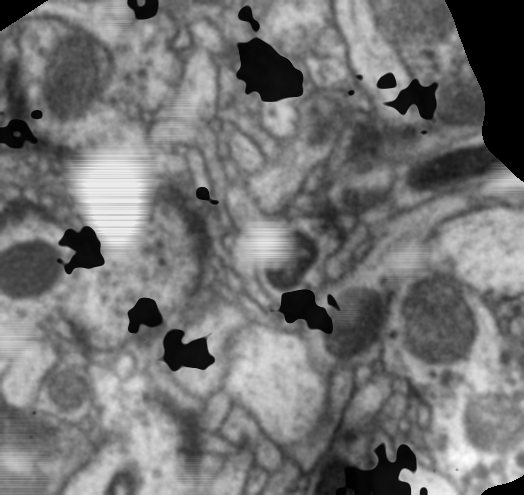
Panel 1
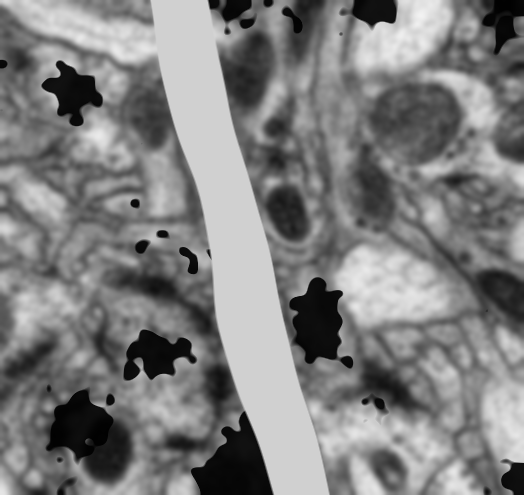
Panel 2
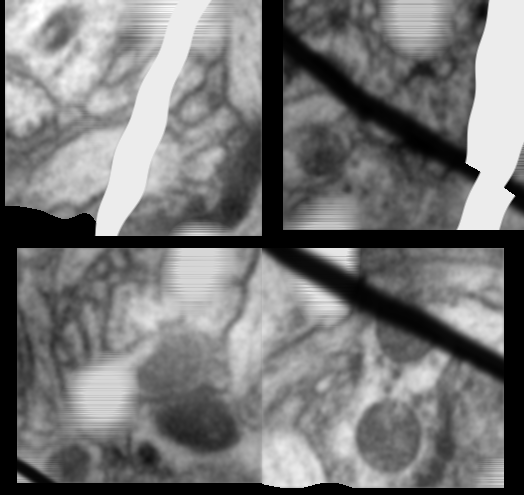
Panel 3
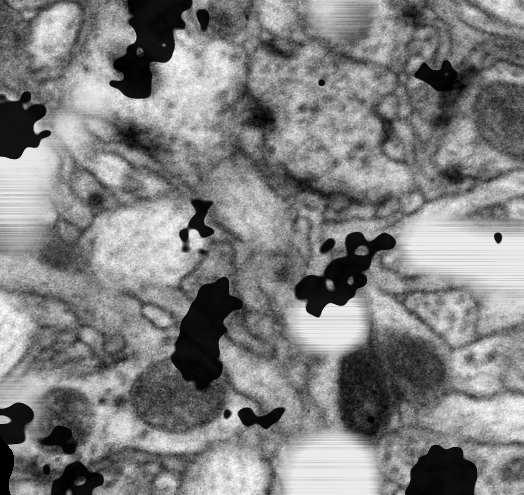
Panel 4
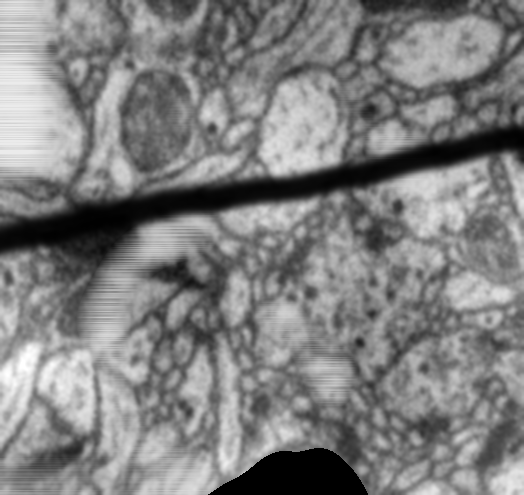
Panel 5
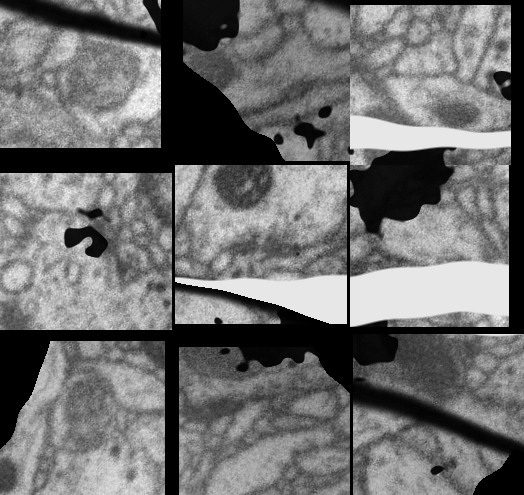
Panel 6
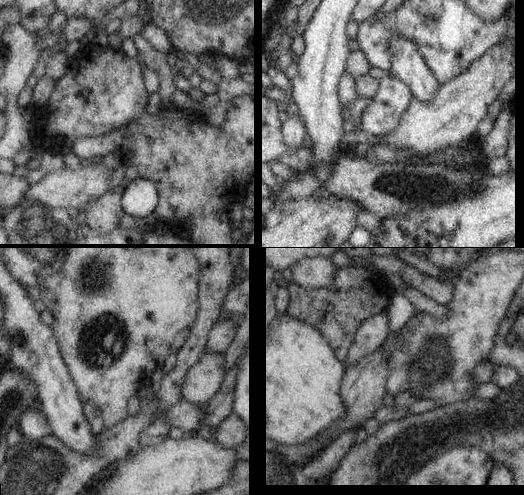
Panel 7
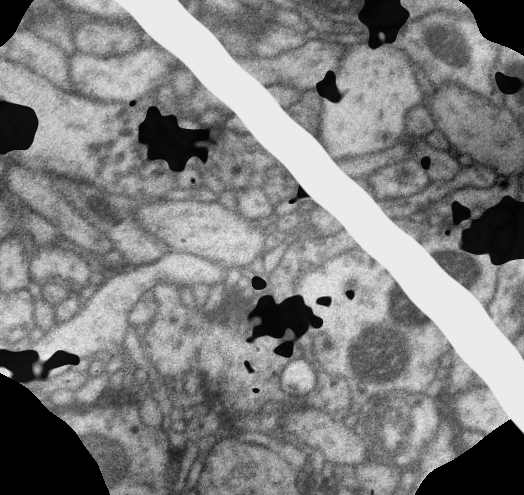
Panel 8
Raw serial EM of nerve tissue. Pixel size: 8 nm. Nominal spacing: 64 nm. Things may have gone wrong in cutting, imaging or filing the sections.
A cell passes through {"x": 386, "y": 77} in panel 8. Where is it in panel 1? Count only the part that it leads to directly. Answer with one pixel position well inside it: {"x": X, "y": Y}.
{"x": 270, "y": 374}

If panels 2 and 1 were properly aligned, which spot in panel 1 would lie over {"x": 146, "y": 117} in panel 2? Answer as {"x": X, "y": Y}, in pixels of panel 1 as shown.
{"x": 325, "y": 118}

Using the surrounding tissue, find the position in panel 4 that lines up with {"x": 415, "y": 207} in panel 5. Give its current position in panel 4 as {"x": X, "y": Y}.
{"x": 222, "y": 90}

